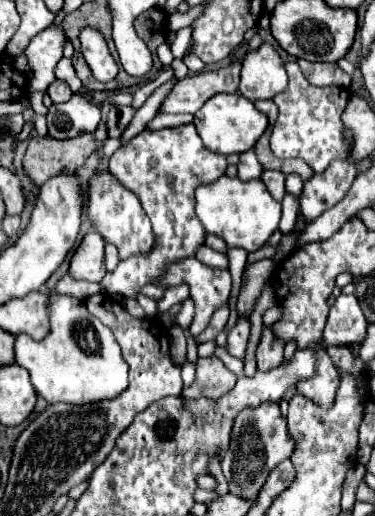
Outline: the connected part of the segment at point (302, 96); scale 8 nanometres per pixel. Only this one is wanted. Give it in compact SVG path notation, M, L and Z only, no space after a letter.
M297 62L285 64L289 74L289 86L283 96L275 96L275 104L279 106L279 118L273 126L271 134L271 150L277 158L301 158L305 160L313 172L323 172L331 160L345 156L345 142L343 142L343 122L341 114L347 106L349 92L337 86L313 86L301 74Z

